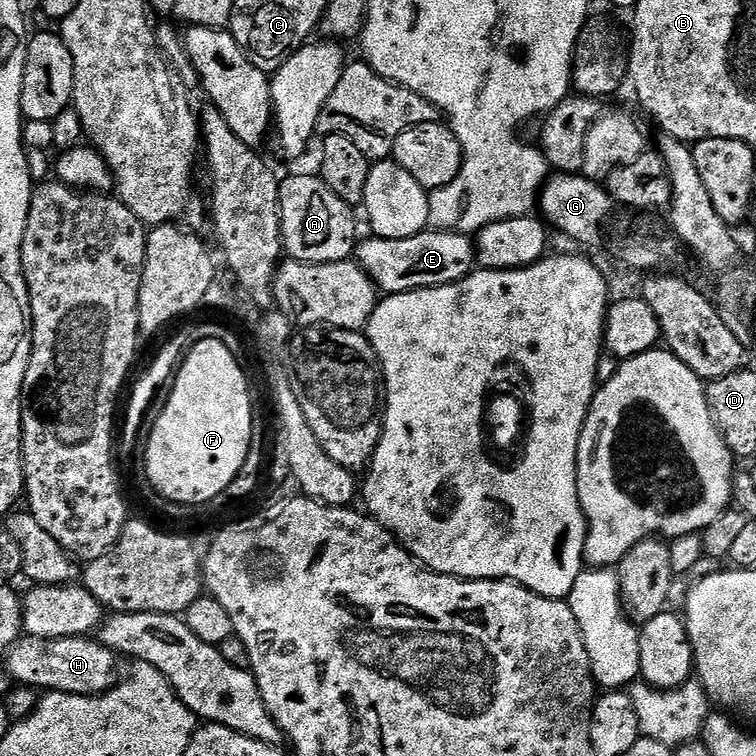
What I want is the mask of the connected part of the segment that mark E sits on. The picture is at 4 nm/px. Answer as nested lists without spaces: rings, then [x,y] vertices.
[[[425,230],[410,238],[382,238],[375,234],[357,243],[354,259],[384,294],[437,288],[466,278],[477,267],[474,244],[459,232]]]

